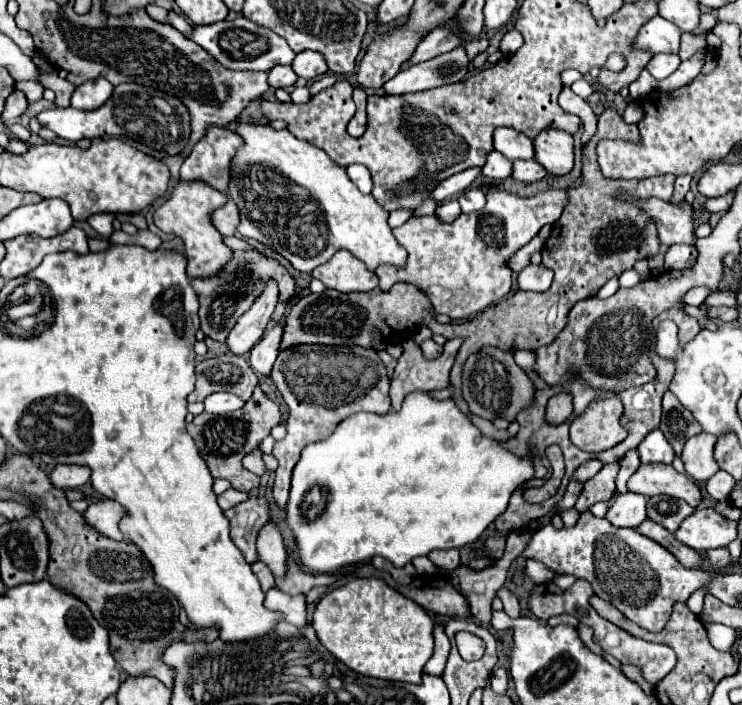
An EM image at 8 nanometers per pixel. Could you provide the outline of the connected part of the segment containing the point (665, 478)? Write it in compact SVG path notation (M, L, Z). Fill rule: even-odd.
M639 465L627 481L629 491L639 495L669 495L687 501L691 507L701 503L701 491L693 479L681 475L673 465Z

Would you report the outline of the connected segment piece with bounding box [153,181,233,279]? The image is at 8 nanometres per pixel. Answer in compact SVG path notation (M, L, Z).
M179 181L171 191L171 195L165 199L165 203L153 215L153 221L161 231L169 231L171 235L177 235L183 239L185 255L187 255L187 275L191 279L209 277L211 273L219 271L221 265L225 265L225 261L229 261L233 253L227 245L223 245L221 233L217 233L217 229L213 229L209 221L209 213L213 213L217 205L225 205L225 201L227 201L227 195L213 189L207 183Z

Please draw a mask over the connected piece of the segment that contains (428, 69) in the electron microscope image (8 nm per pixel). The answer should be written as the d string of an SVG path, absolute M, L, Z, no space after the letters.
M453 49L449 53L437 55L429 61L411 65L405 71L399 71L393 79L389 79L383 89L387 95L403 95L435 89L441 85L459 83L467 75L467 53L465 49Z

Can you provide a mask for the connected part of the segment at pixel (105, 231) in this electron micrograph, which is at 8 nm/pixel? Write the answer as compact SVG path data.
M97 213L97 215L91 215L89 217L89 225L99 233L99 235L105 235L105 237L111 237L113 233L113 213Z

